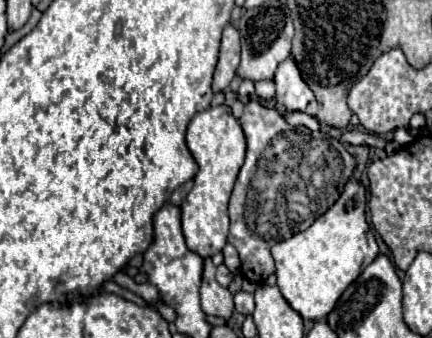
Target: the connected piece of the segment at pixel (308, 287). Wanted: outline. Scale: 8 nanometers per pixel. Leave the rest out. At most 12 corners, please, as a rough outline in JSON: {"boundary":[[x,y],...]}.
{"boundary":[[350,179],[306,231],[272,247],[276,283],[304,319],[326,319],[378,255]]}

